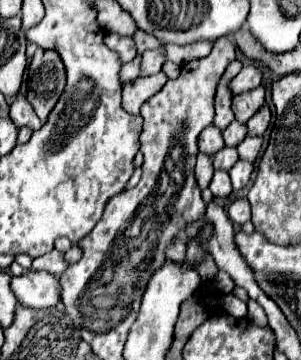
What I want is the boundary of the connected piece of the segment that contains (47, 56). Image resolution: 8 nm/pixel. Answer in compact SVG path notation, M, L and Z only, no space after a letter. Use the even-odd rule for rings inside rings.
M36 49L28 67L28 93L26 99L32 103L36 115L44 123L54 109L66 85L66 71L62 59L54 51Z

